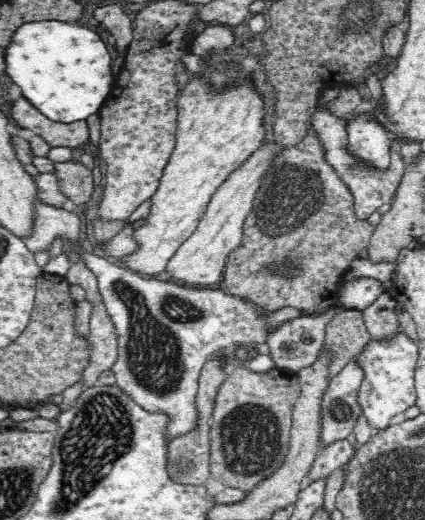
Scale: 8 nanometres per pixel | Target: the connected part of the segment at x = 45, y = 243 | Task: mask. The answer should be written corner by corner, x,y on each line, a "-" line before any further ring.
36,200
32,207
32,216
34,216
32,217
32,232
19,238
34,256
50,250
54,241
60,239
64,245
68,245
70,253
78,259
78,262
82,262
95,275
104,305
118,332
118,359
111,367
115,377
115,386
148,413
157,413
167,417
165,439
178,439
198,429
200,410
196,404
196,395
199,377
206,360
212,354
220,348
234,349
238,344
246,344
254,348
256,344
265,341
266,333
272,327
280,325
282,321
302,317
297,309
286,307
282,311
264,310
265,317
260,320
257,315
257,309
260,307
256,303
250,300
243,301
238,296
229,294
224,288
180,286
170,280
156,280
153,277
146,280
126,268
118,267
102,257
96,257
86,248
86,244
81,245
80,231
83,215
77,210
72,211
71,207
61,209
61,207

